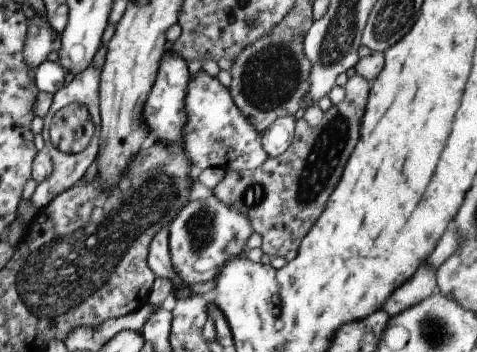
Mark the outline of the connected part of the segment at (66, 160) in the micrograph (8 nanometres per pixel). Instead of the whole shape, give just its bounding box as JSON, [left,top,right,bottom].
[31,63,101,211]

